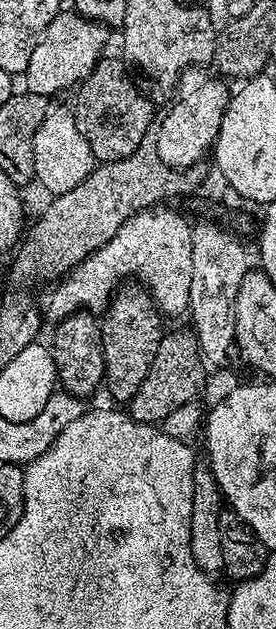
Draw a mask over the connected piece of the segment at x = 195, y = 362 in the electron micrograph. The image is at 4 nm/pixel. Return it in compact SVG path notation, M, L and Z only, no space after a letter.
M174 330L163 333L162 343L156 348L156 356L152 356L152 364L144 382L128 403L128 414L135 422L160 424L168 412L176 412L184 404L195 401L202 386L203 359L198 352L198 335L186 330Z

